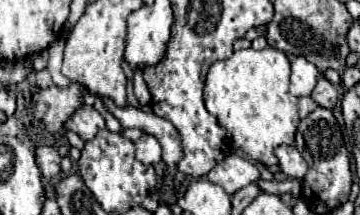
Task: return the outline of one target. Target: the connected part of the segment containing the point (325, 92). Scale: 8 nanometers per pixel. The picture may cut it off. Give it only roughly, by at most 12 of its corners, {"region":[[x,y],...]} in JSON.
{"region":[[319,76],[311,92],[319,106],[331,110],[339,100],[337,86]]}

